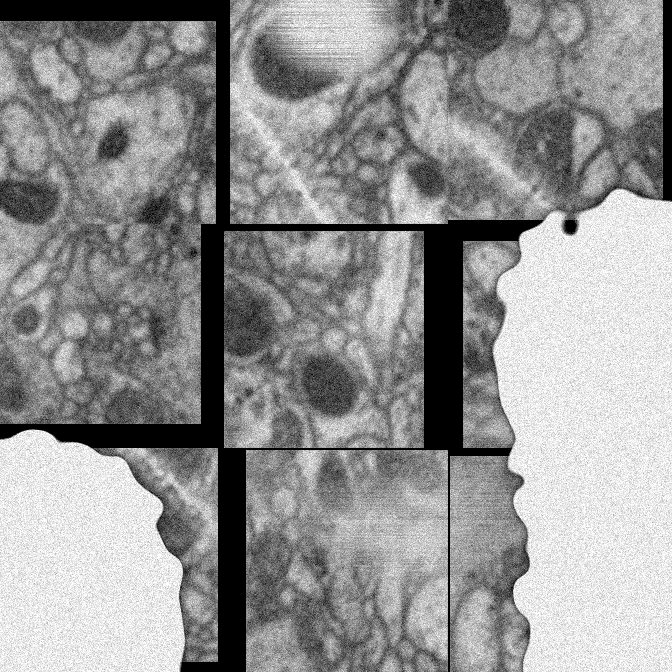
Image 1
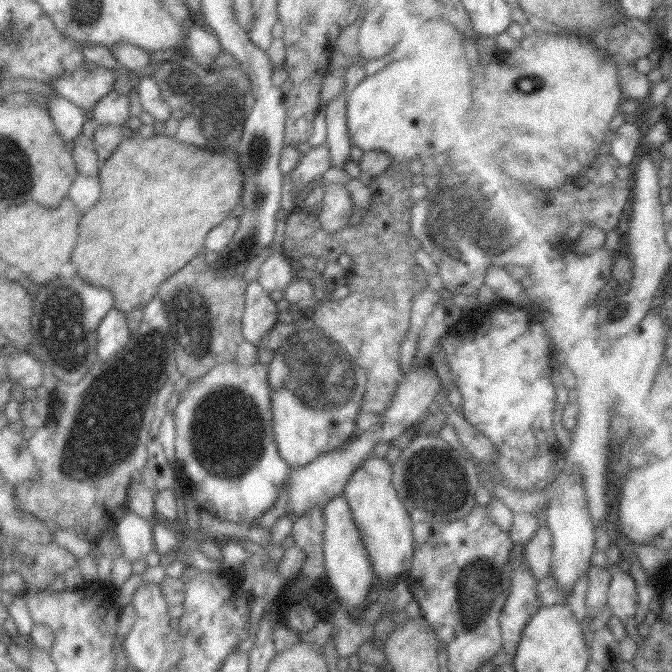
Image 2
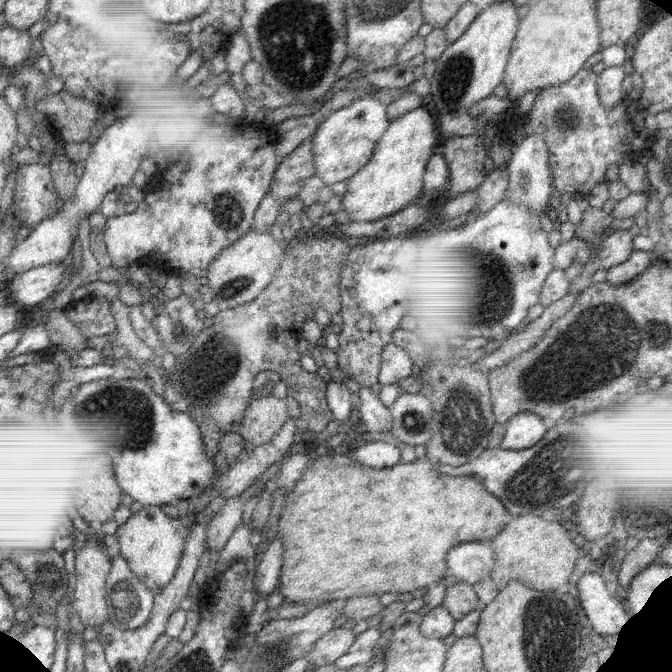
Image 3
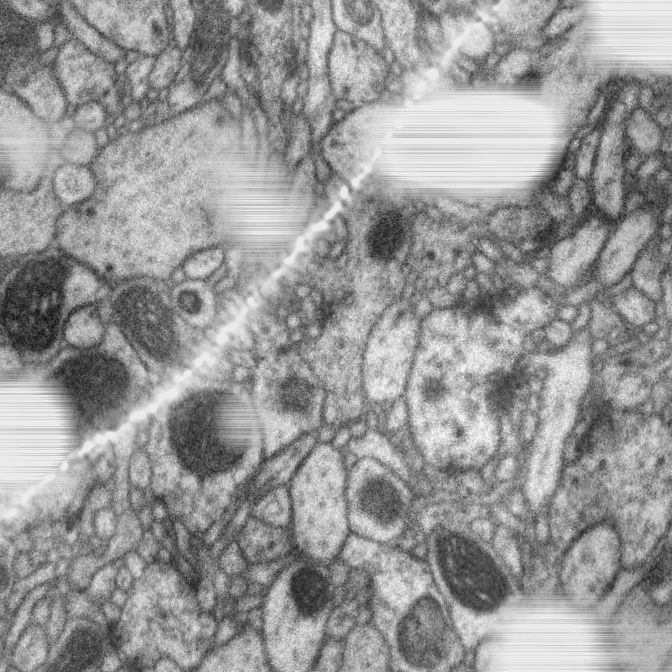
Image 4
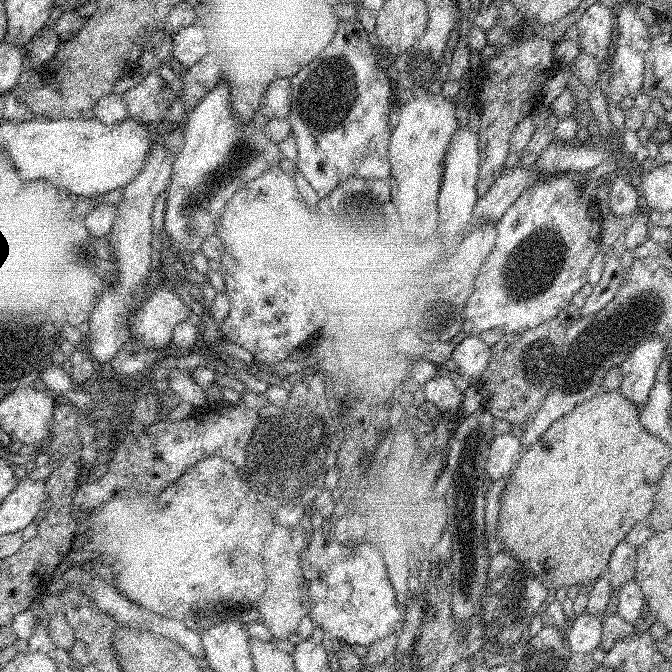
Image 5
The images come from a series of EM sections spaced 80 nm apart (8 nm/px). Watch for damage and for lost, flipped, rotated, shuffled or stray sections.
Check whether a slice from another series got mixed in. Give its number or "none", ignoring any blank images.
none

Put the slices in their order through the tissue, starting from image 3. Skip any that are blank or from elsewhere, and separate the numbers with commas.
3, 4, 1, 2, 5

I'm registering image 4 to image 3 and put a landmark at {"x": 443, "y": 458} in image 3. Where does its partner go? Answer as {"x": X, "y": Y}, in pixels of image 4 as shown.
{"x": 143, "y": 279}

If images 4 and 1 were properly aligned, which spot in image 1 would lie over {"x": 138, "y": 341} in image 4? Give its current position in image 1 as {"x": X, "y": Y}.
{"x": 656, "y": 177}

